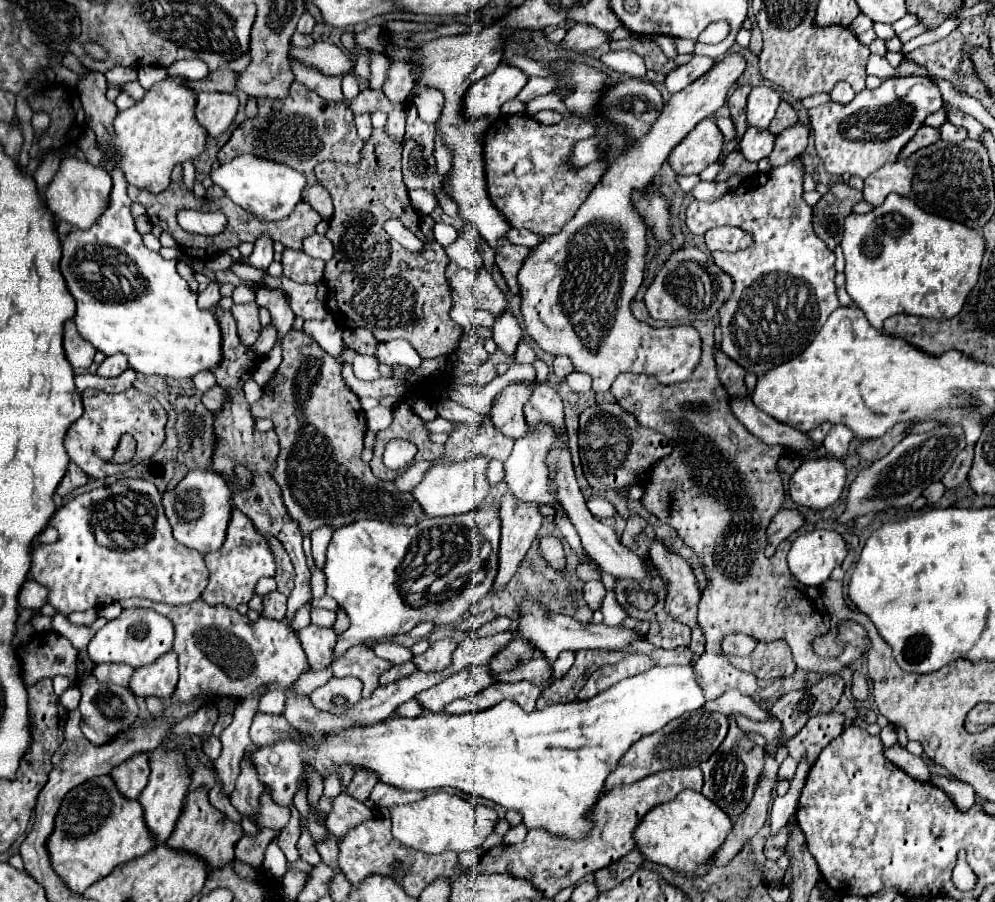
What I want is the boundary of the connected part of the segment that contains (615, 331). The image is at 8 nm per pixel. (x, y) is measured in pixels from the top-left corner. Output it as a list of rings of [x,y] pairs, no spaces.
[[[741,54],[723,56],[715,66],[699,76],[699,80],[691,82],[681,92],[673,94],[671,100],[665,104],[663,114],[651,126],[649,134],[641,140],[635,140],[633,146],[619,154],[609,168],[605,170],[599,184],[581,204],[577,214],[563,226],[559,234],[547,236],[525,260],[523,268],[519,270],[519,284],[521,284],[521,312],[525,318],[525,328],[537,344],[551,354],[565,354],[571,358],[573,368],[577,372],[585,372],[591,376],[595,394],[607,394],[615,376],[627,370],[649,370],[659,372],[659,380],[663,384],[675,384],[689,380],[701,360],[701,338],[699,332],[689,326],[665,326],[665,328],[651,328],[647,322],[635,320],[629,310],[631,298],[637,294],[643,282],[643,268],[645,268],[645,252],[647,252],[647,228],[643,220],[635,214],[631,206],[631,192],[637,188],[645,188],[651,180],[659,176],[661,164],[667,160],[669,152],[707,116],[715,114],[725,98],[727,90],[737,82],[743,74],[747,60]]]

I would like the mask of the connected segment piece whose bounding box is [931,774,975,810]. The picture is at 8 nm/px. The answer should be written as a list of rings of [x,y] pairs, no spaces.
[[[931,774],[931,782],[935,786],[939,786],[941,790],[945,790],[959,808],[967,810],[969,806],[975,804],[975,792],[965,782],[959,782],[955,778],[945,778],[945,776],[939,776],[939,774]]]

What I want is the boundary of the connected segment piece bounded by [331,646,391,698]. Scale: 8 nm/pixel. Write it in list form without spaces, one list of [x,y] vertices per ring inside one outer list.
[[[353,646],[337,662],[331,664],[335,676],[355,676],[363,682],[363,698],[371,696],[379,686],[379,676],[391,668],[391,662],[377,658],[371,648]]]

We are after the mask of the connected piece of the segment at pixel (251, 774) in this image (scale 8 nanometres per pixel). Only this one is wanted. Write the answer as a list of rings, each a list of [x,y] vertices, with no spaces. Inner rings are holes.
[[[249,750],[243,760],[241,760],[241,772],[237,776],[237,784],[235,784],[235,792],[231,792],[231,804],[237,808],[237,812],[245,814],[251,818],[251,814],[257,810],[257,802],[259,796],[263,792],[263,784],[257,778],[255,766],[251,764],[251,760],[247,758],[253,750]]]

